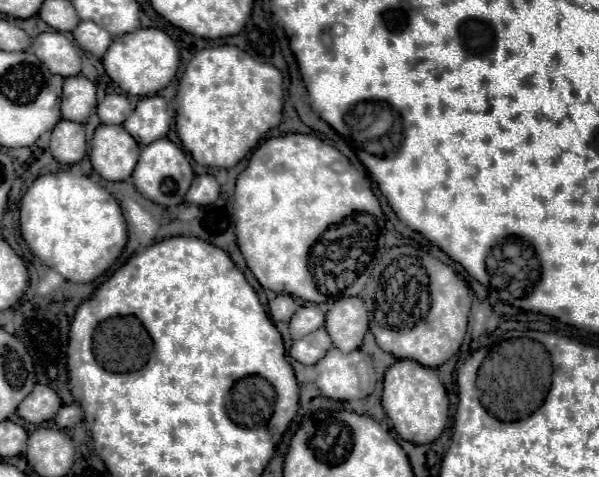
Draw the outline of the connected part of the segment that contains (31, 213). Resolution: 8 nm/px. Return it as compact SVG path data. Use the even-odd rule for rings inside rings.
M68 171L38 177L20 201L20 231L32 253L72 283L92 283L122 253L126 223L116 199L90 177Z

